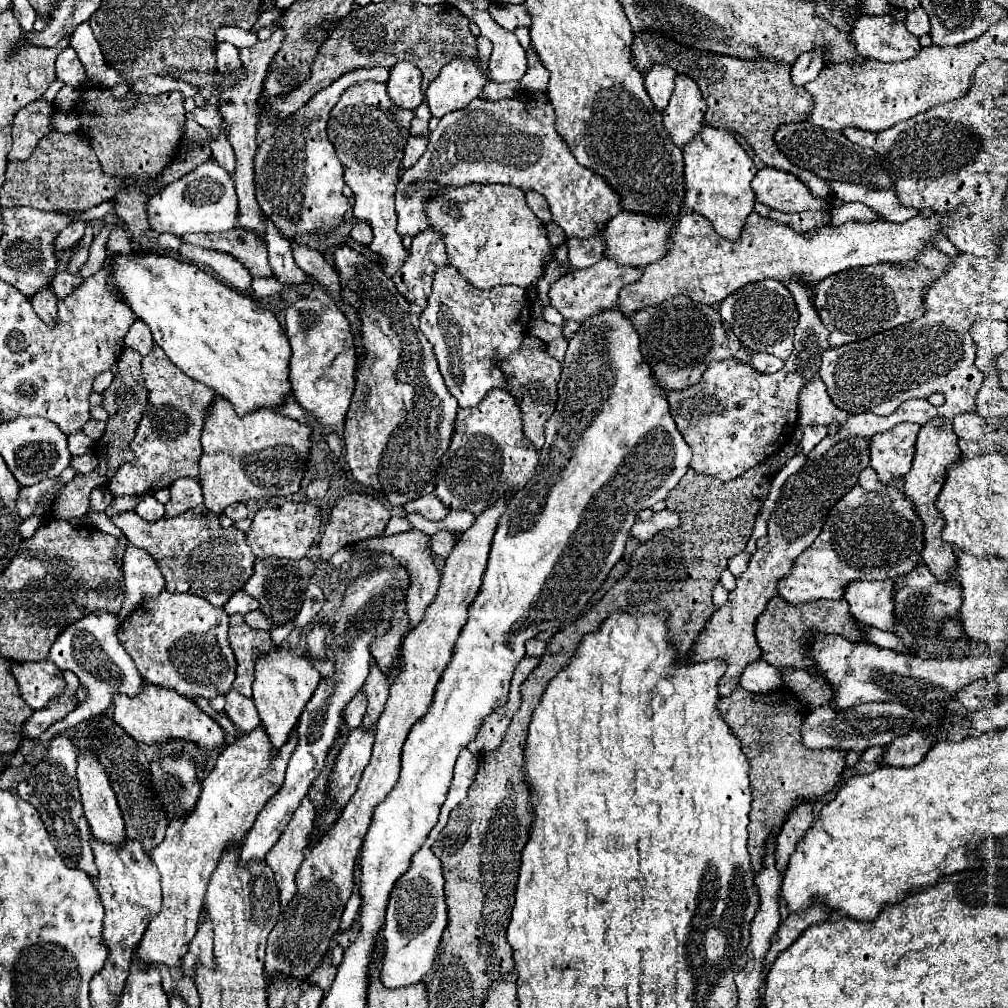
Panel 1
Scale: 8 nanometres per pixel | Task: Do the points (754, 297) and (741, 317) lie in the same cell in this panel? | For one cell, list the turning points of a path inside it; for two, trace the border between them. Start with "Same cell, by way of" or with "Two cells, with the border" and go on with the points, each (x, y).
Same cell, by way of (747, 307)

